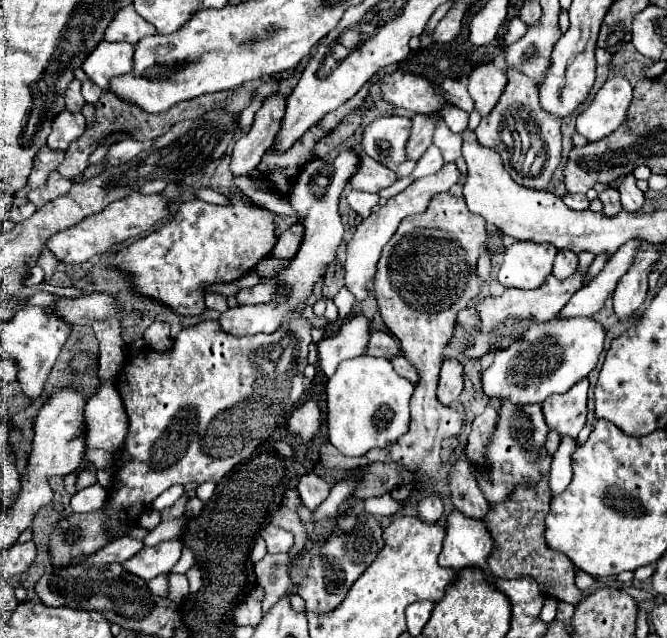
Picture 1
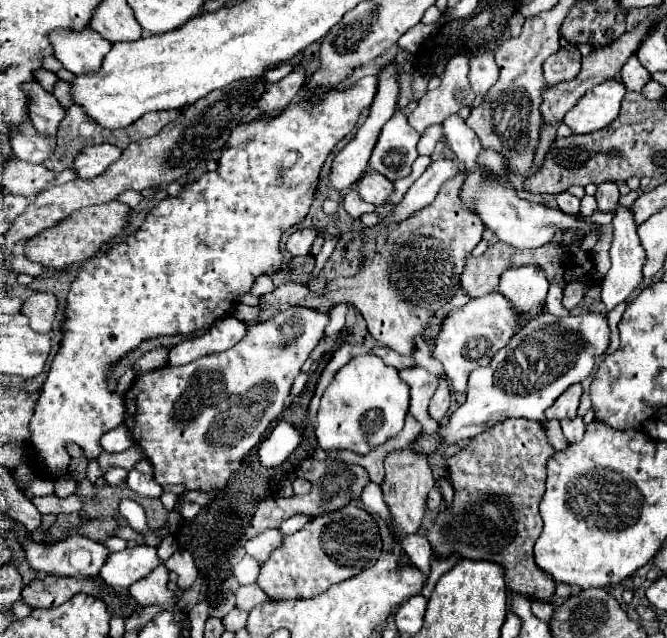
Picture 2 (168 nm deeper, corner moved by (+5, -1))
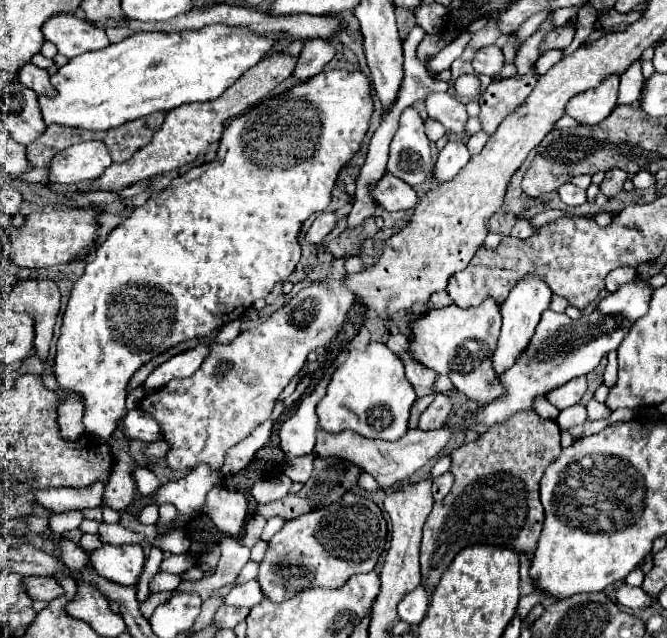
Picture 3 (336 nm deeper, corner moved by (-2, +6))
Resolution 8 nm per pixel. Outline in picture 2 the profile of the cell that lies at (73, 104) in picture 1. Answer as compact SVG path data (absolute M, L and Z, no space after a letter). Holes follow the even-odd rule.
M40 70L40 72L36 72L36 80L38 80L38 84L46 90L46 92L54 92L54 86L56 86L56 82L58 82L58 76L54 74L54 72L50 72L50 70Z

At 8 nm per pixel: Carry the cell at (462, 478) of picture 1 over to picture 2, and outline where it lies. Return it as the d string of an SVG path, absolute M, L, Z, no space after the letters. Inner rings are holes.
M420 366L400 370L400 378L410 387L409 413L422 424L422 434L438 440L438 450L446 450L448 442L440 438L440 424L428 414L430 398L438 386L438 376L430 374Z

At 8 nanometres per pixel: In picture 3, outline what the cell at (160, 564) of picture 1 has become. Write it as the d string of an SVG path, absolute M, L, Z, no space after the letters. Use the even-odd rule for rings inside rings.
M101 545L89 555L89 565L107 581L135 585L143 571L145 555L139 545Z

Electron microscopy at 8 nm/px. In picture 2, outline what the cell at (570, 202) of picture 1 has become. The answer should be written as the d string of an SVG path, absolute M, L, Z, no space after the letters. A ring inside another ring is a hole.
M562 192L556 196L556 202L560 206L562 212L566 214L578 214L578 208L580 208L580 200L576 196L572 196L570 192Z

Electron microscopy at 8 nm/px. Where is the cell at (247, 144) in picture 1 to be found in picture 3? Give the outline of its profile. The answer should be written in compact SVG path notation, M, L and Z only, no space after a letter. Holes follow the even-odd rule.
M311 39L305 43L301 55L299 55L299 61L297 61L297 67L295 67L295 73L293 77L297 77L299 81L305 81L305 79L311 79L315 77L317 73L323 71L323 67L335 57L335 47L331 41L325 41L325 39Z

